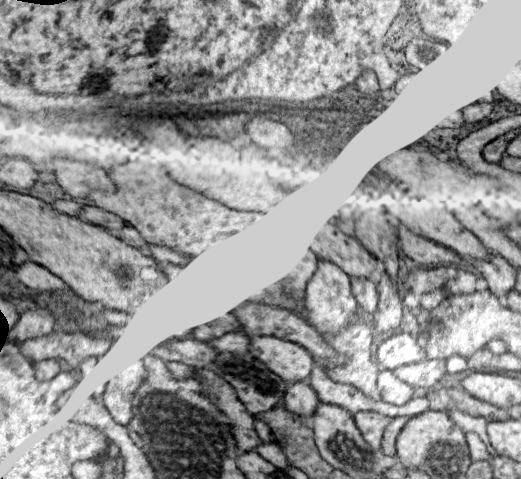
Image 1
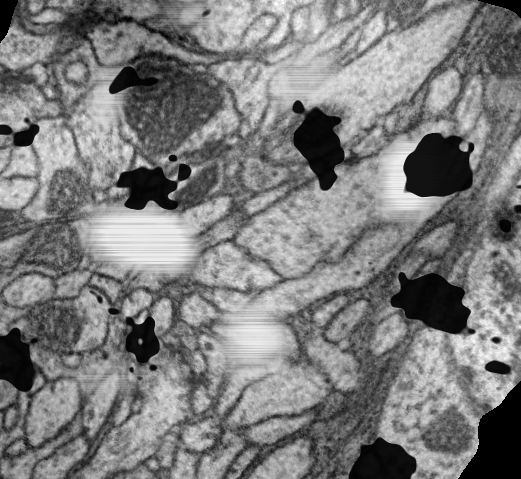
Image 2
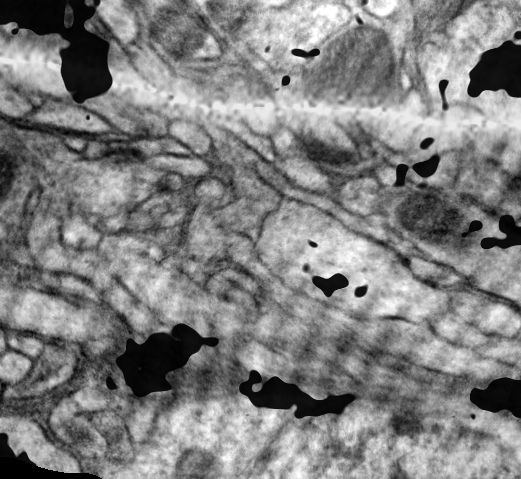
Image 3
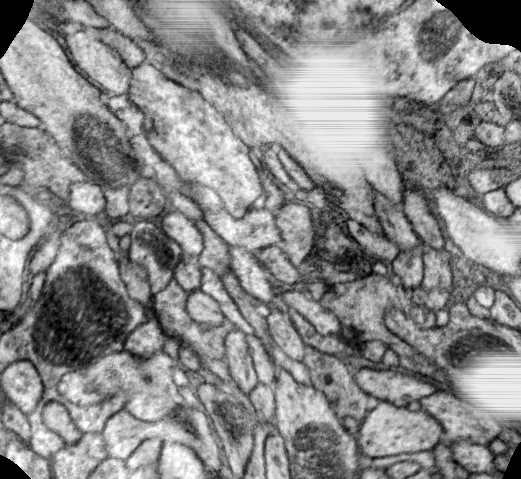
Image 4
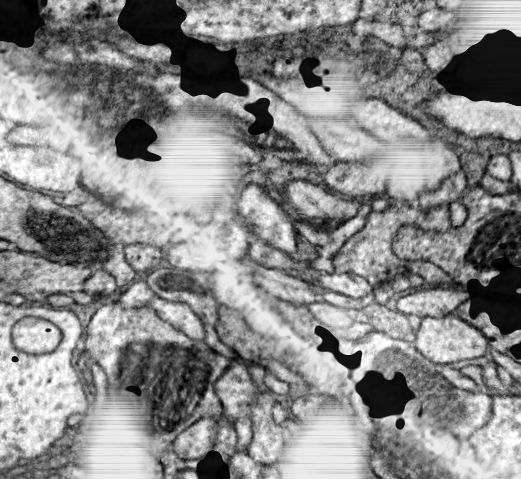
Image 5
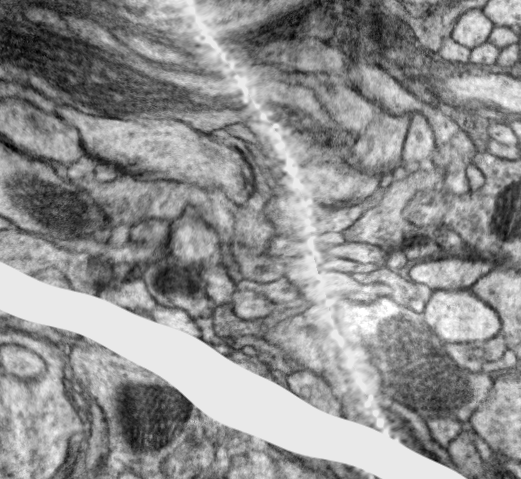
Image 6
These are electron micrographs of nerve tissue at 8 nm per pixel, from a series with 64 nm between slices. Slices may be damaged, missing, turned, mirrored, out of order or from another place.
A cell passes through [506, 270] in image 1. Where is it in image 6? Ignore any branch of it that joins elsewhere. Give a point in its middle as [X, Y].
[420, 142]

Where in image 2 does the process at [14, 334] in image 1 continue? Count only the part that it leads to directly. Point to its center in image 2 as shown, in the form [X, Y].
[338, 11]

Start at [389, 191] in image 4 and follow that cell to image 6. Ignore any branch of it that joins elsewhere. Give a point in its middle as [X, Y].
[283, 52]

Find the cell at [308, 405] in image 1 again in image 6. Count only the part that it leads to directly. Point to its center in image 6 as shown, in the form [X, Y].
[217, 284]

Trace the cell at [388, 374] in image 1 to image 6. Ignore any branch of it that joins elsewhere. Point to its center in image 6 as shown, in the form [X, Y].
[341, 283]

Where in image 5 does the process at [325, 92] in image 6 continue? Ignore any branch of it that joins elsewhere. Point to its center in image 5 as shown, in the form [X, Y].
[347, 143]

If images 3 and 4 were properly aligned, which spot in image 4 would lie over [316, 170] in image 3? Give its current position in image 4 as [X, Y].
[172, 240]

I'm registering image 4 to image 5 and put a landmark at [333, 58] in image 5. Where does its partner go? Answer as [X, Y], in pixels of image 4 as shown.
[404, 125]

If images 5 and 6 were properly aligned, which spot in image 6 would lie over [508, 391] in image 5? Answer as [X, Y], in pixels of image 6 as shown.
[511, 376]

